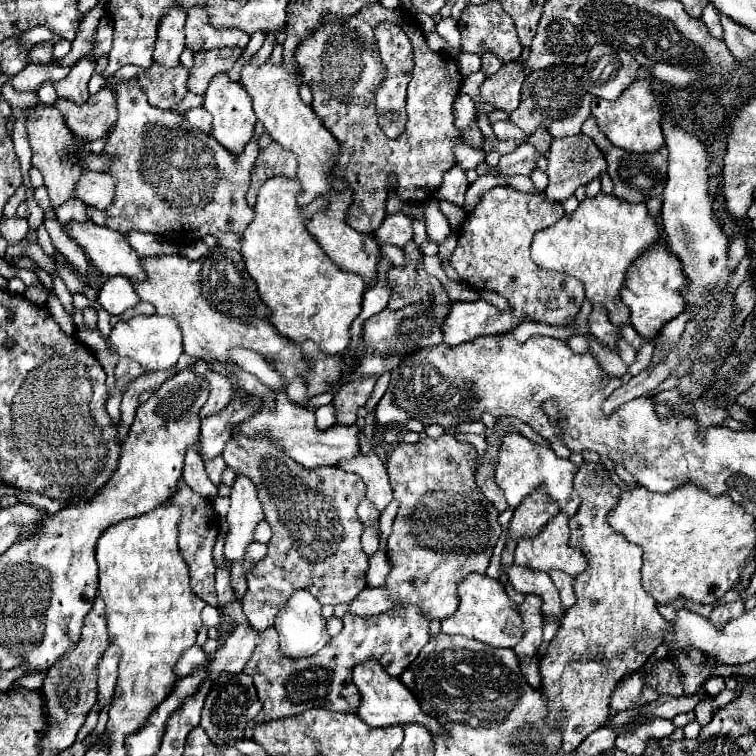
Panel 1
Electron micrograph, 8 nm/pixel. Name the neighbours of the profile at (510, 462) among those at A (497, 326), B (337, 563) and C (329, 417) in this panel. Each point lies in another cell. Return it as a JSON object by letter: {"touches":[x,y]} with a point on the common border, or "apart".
{"A":"apart","B":"apart","C":"apart"}

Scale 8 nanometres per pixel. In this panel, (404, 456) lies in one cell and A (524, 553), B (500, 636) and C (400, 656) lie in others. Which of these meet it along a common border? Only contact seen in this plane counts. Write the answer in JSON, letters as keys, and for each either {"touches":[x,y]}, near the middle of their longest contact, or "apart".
{"A":"apart","B":{"touches":[457,595]},"C":{"touches":[416,607]}}

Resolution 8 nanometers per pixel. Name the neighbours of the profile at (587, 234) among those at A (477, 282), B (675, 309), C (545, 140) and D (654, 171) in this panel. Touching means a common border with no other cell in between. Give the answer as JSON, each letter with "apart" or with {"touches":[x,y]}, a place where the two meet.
{"A":{"touches":[552,270]},"B":{"touches":[625,279]},"C":"apart","D":{"touches":[627,200]}}

